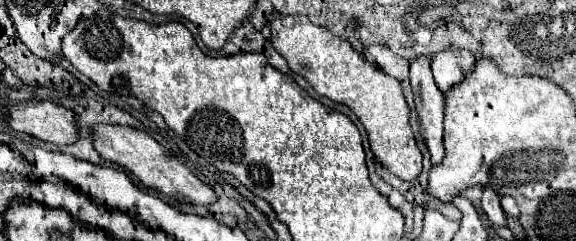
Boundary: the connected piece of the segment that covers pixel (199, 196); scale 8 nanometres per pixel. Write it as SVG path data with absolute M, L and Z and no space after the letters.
M95 124L93 126L93 146L103 160L123 166L125 170L135 174L145 186L149 186L165 196L173 196L181 202L203 204L203 206L209 206L211 202L217 200L211 186L203 184L197 176L193 176L187 166L179 164L179 160L173 154L169 154L159 142L155 142L143 130L137 130L131 126L121 126L121 124Z

